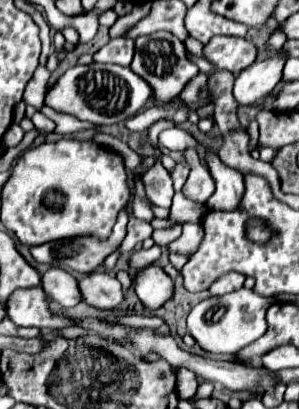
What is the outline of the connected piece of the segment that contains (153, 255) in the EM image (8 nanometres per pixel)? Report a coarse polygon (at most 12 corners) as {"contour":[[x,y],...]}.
{"contour":[[158,244],[138,250],[130,258],[136,270],[154,264],[162,254]]}

